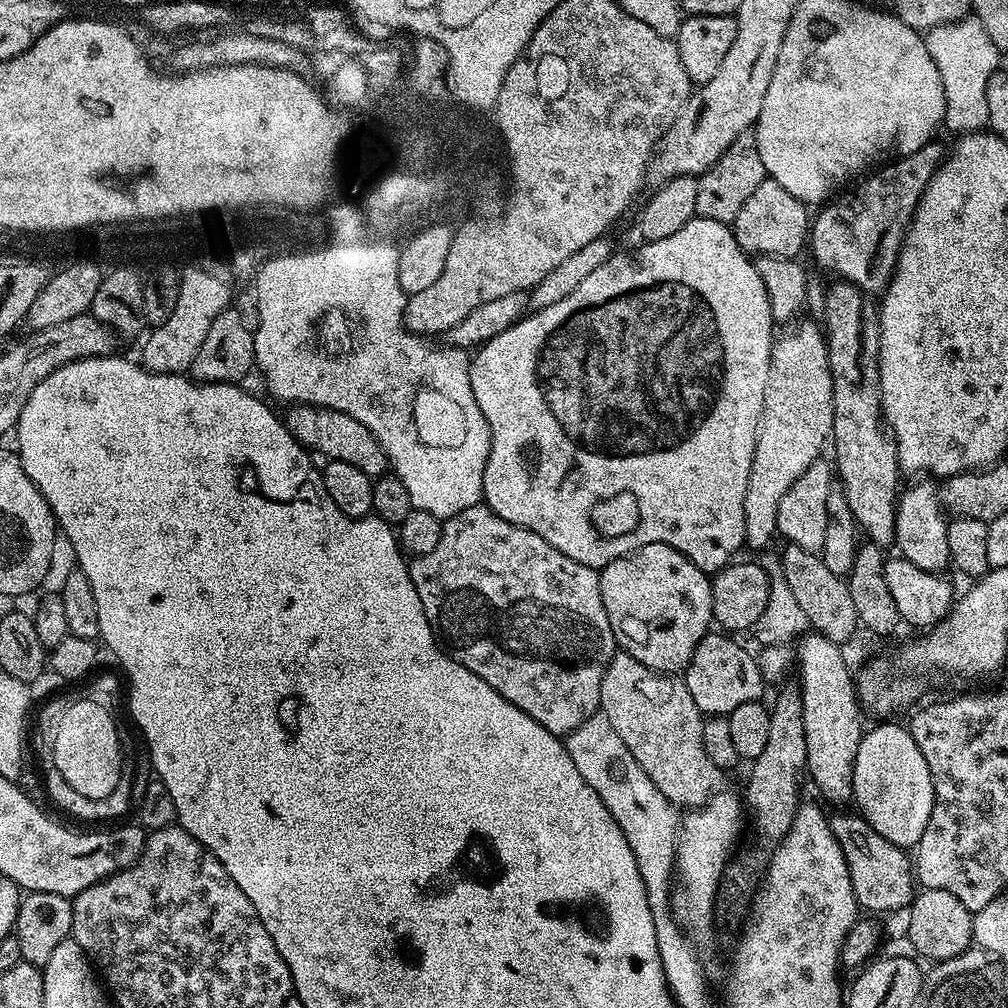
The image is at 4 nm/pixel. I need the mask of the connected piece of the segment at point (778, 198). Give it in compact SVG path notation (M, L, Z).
M765 178L762 186L750 194L742 206L738 218L731 224L732 233L743 252L762 256L781 256L787 260L799 257L810 240L810 212L790 190L778 186L771 178Z

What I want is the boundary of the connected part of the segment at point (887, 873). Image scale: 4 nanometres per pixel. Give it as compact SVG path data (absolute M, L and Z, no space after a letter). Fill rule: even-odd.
M844 812L841 816L832 816L830 823L832 833L842 846L842 854L846 858L846 866L850 870L850 886L854 886L854 898L865 913L896 912L907 909L914 895L914 864L909 853L903 848L894 846L894 842L886 842L878 830L869 826L864 817Z

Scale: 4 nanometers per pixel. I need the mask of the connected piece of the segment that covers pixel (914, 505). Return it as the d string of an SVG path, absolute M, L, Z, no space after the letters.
M920 478L917 480L920 480L917 484L912 484L909 488L907 485L907 487L899 493L896 501L895 547L897 549L900 548L899 555L903 557L903 559L914 562L914 566L918 566L918 570L943 573L945 571L944 567L947 569L952 563L952 559L950 558L950 542L946 542L948 520L946 519L944 509L940 506L940 494L937 485L928 478Z

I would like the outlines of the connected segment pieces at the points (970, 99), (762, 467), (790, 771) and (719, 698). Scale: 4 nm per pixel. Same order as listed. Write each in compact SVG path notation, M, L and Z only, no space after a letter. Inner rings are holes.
M969 14L952 24L939 24L927 29L924 41L930 50L930 58L934 58L934 66L938 66L938 74L942 78L946 128L956 132L955 134L987 129L987 83L1001 67L1002 53L994 46L990 34L986 34L986 26L982 26L975 14Z
M801 319L795 325L797 328L793 332L786 333L781 340L779 337L772 346L770 374L766 378L766 394L762 398L762 414L758 422L754 458L746 486L746 502L742 502L742 510L746 514L744 540L749 549L760 550L772 542L768 532L777 535L778 506L782 506L782 498L786 490L790 490L790 486L794 486L796 479L825 455L824 448L826 452L832 438L834 390L830 374L828 342L823 327L815 319L807 319Z
M792 686L792 688L784 688L781 687L779 691L780 693L776 696L776 701L773 704L770 704L770 735L766 737L766 746L762 749L762 754L758 754L758 758L756 760L751 761L750 768L752 768L752 773L748 776L748 800L746 796L746 808L750 813L750 828L752 824L752 828L756 831L756 840L761 844L765 850L771 850L779 844L780 839L785 836L786 833L790 830L790 826L794 822L794 818L796 817L796 810L800 807L802 800L800 796L800 779L805 779L806 769L808 763L806 762L806 734L804 733L804 727L802 726L802 698L800 696L799 687Z
M720 630L709 631L702 642L698 642L682 673L686 690L690 690L690 698L694 698L694 706L698 706L701 714L727 716L746 702L760 700L766 691L757 657L753 653L751 656L736 640L739 639Z

